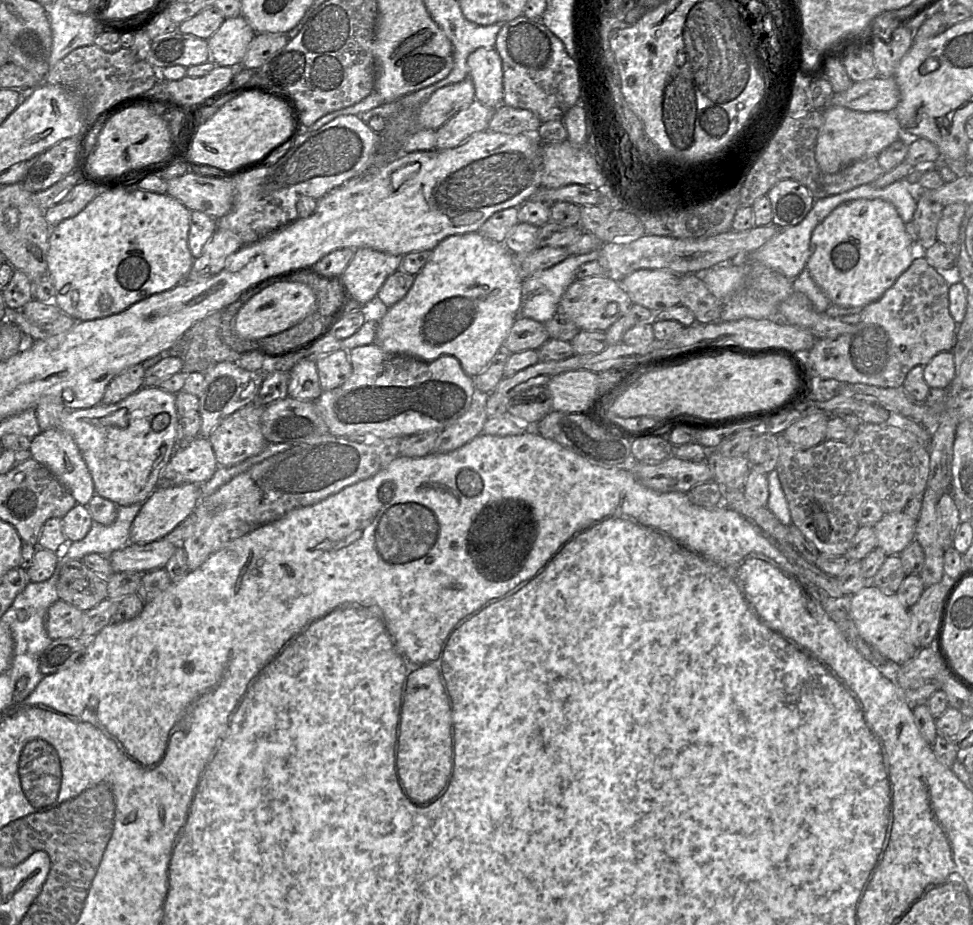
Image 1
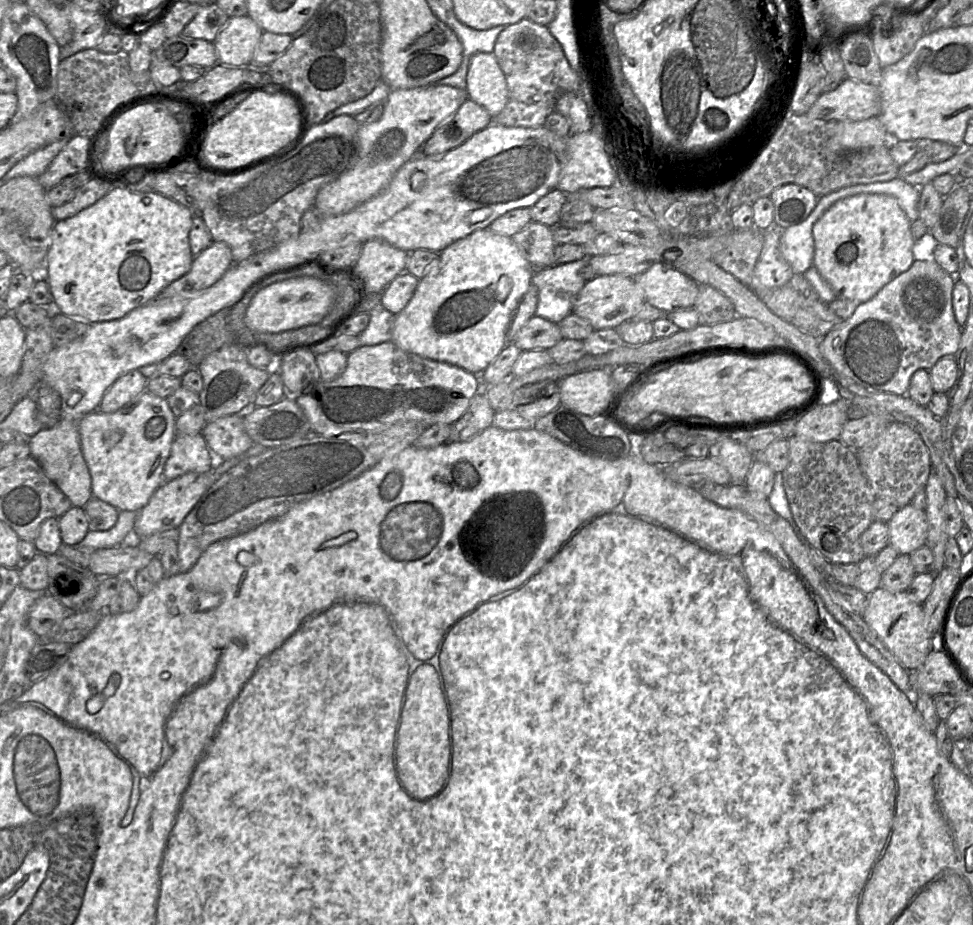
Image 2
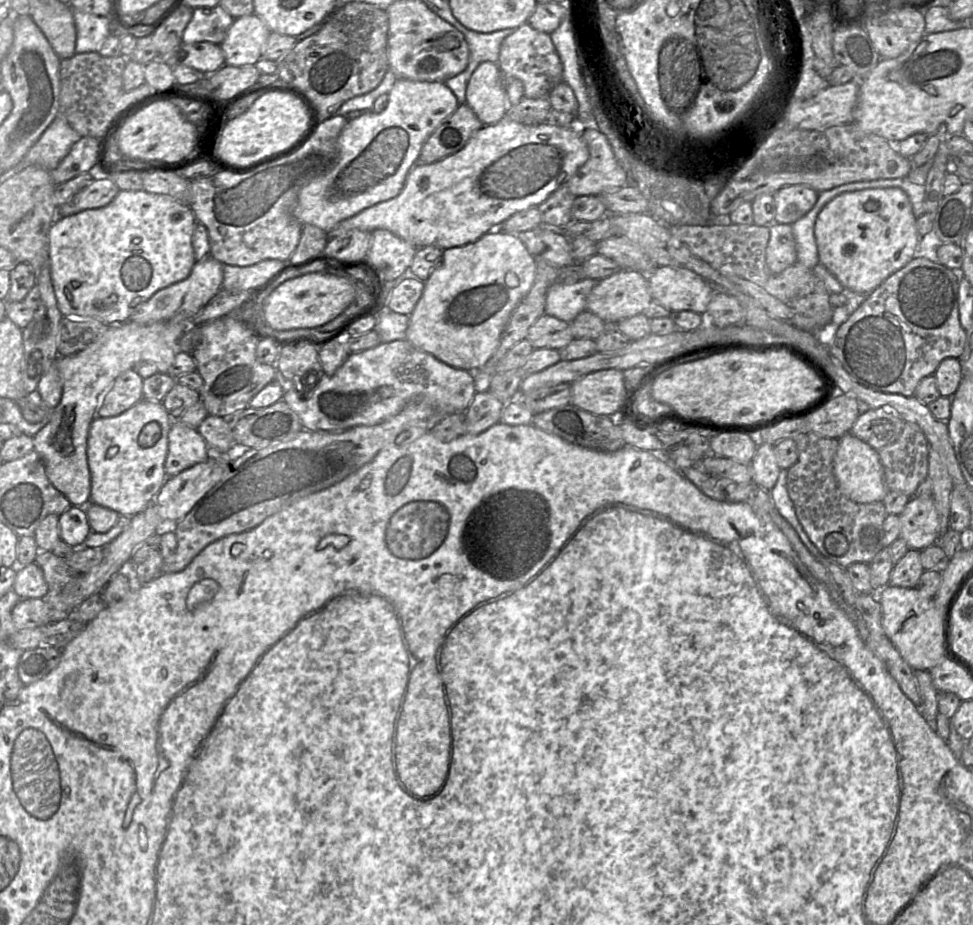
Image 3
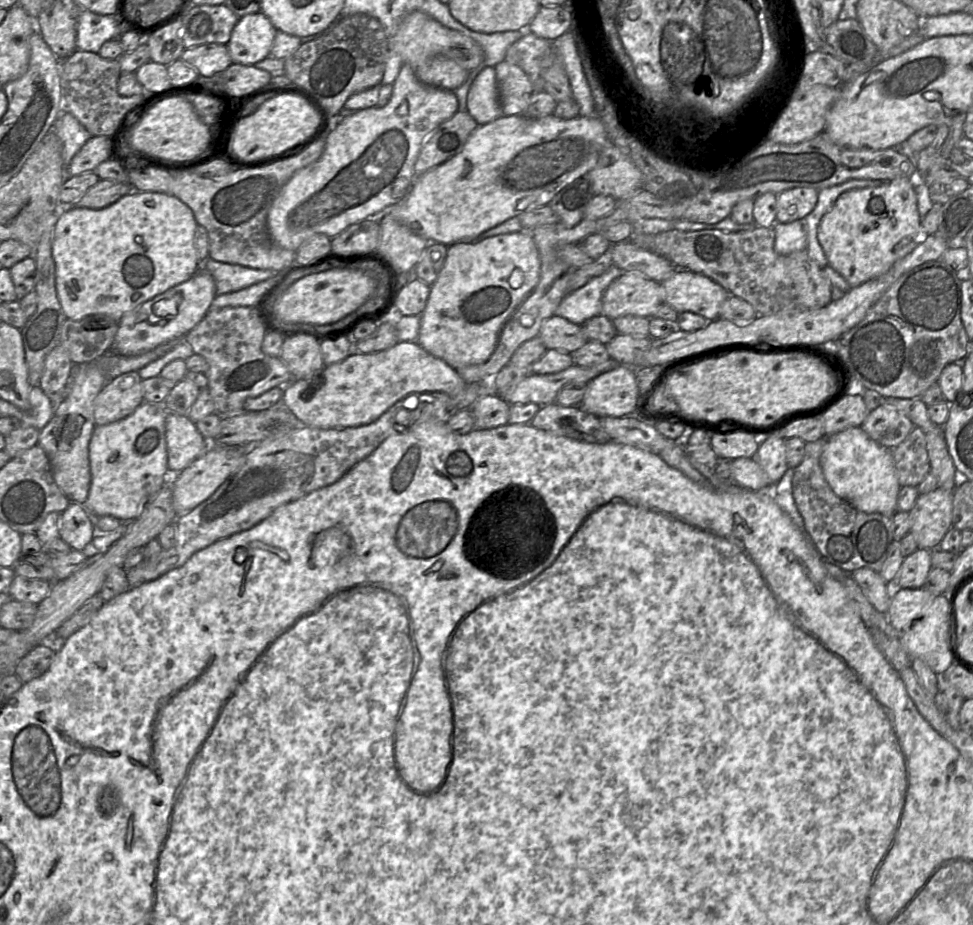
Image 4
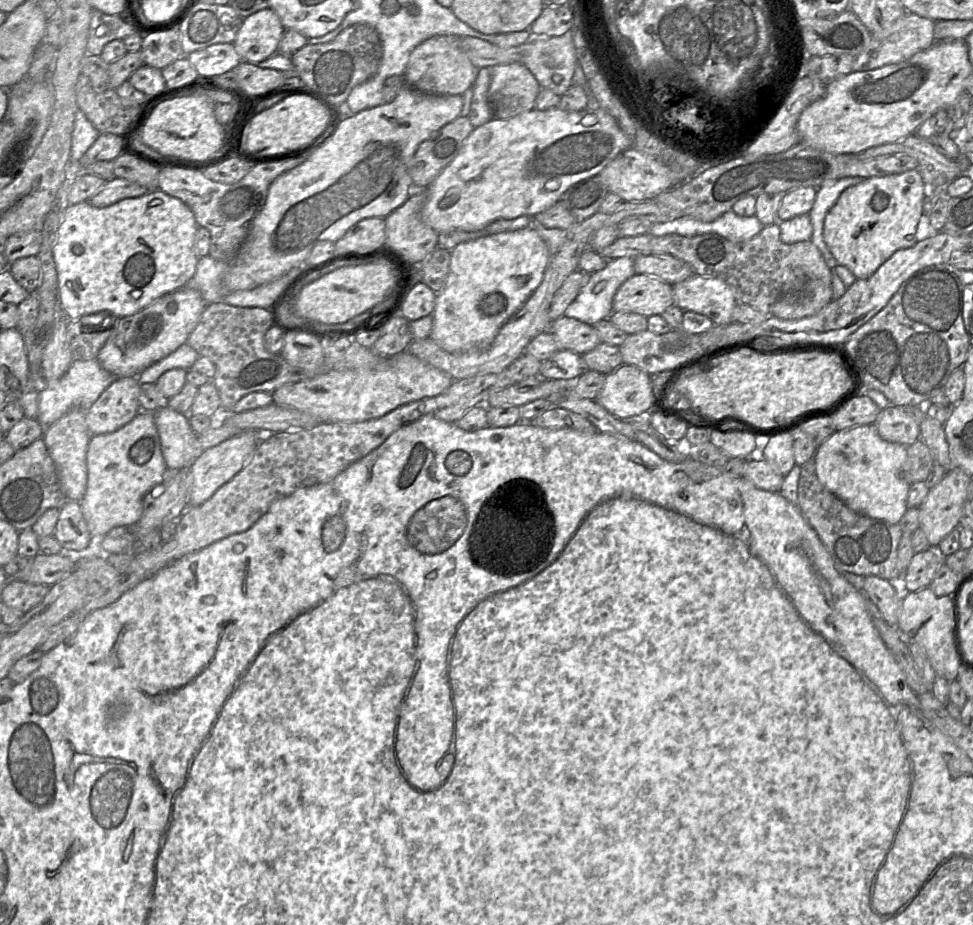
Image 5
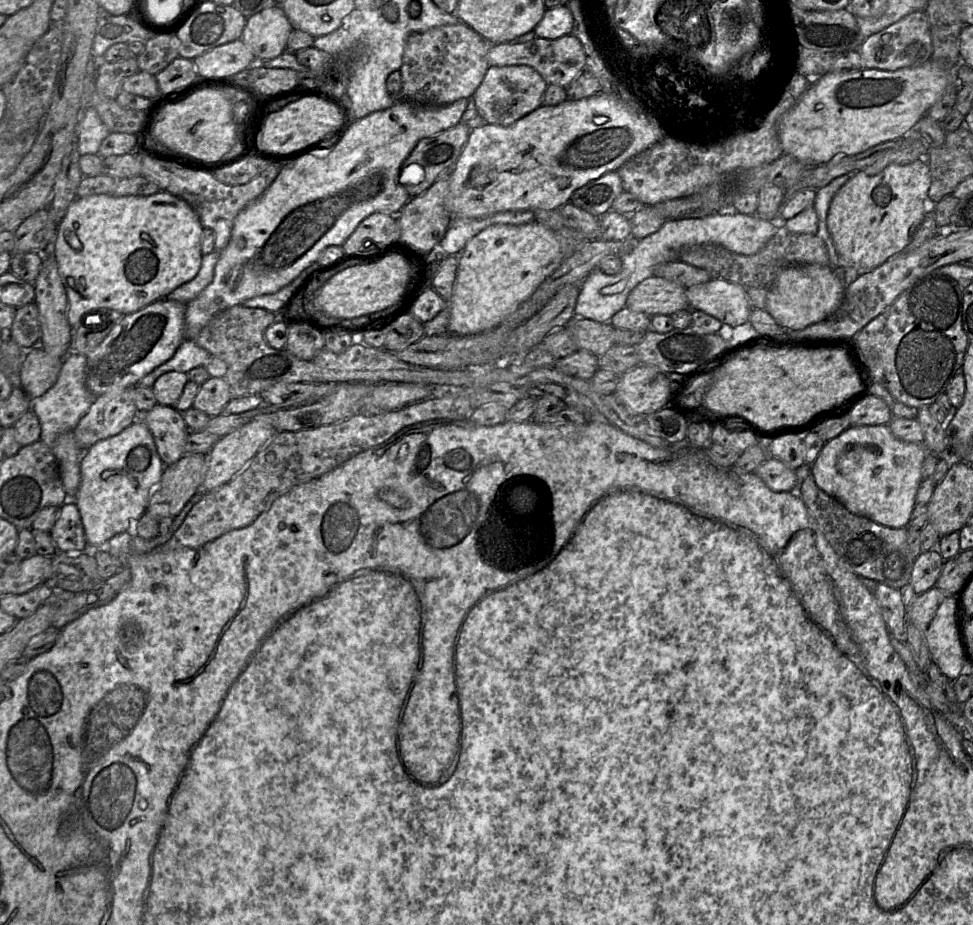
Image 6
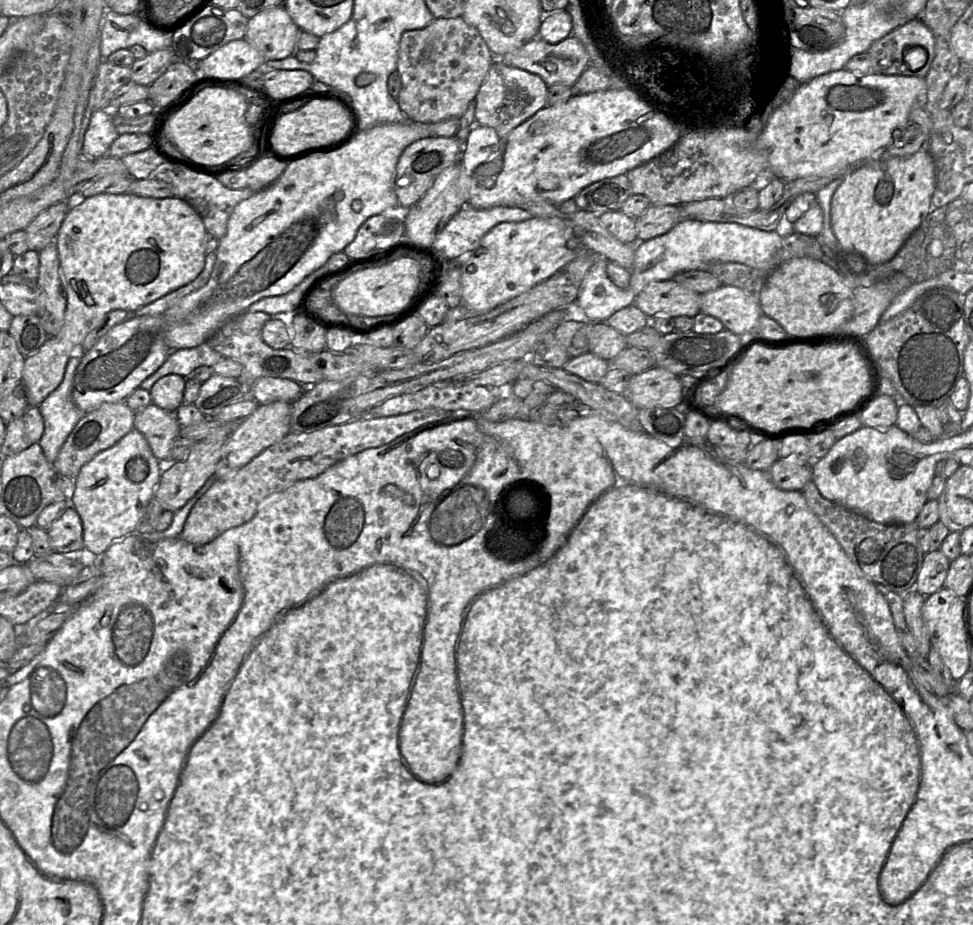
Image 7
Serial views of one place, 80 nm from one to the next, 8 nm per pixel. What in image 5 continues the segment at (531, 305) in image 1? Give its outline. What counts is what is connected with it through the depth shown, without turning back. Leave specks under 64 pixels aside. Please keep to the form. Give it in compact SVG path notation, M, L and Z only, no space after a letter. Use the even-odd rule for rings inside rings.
M634 258L608 260L604 269L588 275L586 284L567 307L564 315L589 325L609 318L613 313L616 291L634 274Z

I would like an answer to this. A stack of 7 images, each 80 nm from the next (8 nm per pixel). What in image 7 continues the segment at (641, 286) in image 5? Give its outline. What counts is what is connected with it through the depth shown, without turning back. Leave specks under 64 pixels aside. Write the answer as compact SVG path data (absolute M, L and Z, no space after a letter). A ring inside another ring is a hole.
M674 280L654 281L636 296L634 305L648 317L668 314L695 317L701 312L701 294Z

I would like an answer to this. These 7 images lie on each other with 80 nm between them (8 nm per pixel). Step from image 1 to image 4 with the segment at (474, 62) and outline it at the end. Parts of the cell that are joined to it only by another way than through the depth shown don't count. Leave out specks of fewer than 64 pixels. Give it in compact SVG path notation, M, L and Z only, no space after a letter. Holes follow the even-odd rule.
M494 67L483 68L472 82L467 95L467 111L479 126L502 115Z

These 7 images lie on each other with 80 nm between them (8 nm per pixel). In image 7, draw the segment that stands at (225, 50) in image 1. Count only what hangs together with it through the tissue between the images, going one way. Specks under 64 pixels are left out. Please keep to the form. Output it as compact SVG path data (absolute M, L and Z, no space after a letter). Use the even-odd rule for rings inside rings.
M282 5L266 8L249 18L244 38L266 60L280 60L295 53L298 31Z

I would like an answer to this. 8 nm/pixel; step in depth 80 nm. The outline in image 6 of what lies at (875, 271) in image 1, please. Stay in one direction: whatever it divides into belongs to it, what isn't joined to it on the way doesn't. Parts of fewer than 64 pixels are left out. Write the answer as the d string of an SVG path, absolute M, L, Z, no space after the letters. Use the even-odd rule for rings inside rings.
M921 159L908 165L891 164L874 176L864 170L853 173L828 210L827 228L839 254L839 266L852 266L862 274L903 251L927 214L930 186L930 167Z

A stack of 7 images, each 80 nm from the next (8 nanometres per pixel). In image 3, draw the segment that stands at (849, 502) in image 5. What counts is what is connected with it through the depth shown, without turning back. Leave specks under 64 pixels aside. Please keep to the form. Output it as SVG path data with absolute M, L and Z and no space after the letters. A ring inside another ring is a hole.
M850 432L838 439L838 448L833 461L833 472L839 490L856 503L882 502L888 493L877 450L856 438Z

